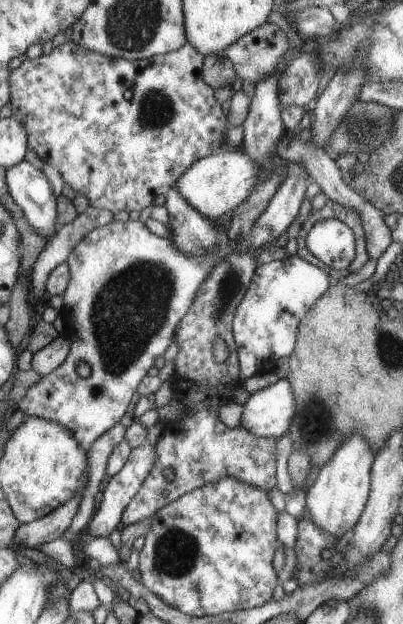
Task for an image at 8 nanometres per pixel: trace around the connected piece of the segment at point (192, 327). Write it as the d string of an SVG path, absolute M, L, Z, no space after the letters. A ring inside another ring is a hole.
M260 248L255 250L244 250L240 252L228 252L226 260L220 260L218 267L209 271L208 277L199 285L198 292L192 300L191 307L184 313L175 329L175 341L177 354L172 360L174 373L169 381L174 389L173 399L180 403L184 409L174 421L163 424L159 431L157 441L153 445L155 460L148 475L140 484L134 497L126 504L121 515L121 522L127 526L142 518L148 518L163 505L170 504L172 500L179 498L186 492L191 492L194 488L199 488L204 484L212 484L223 478L232 478L237 482L248 484L258 489L274 489L274 443L276 438L256 438L248 429L242 429L240 424L236 428L228 428L221 422L217 413L218 407L224 403L230 403L230 395L235 387L243 387L239 381L239 360L237 357L237 347L233 333L233 317L237 306L251 285L252 276L255 275L256 268L259 267L257 258ZM216 339L223 341L228 351L228 357L221 363L217 363L212 356L212 347ZM172 469L173 479L166 481L162 470Z

